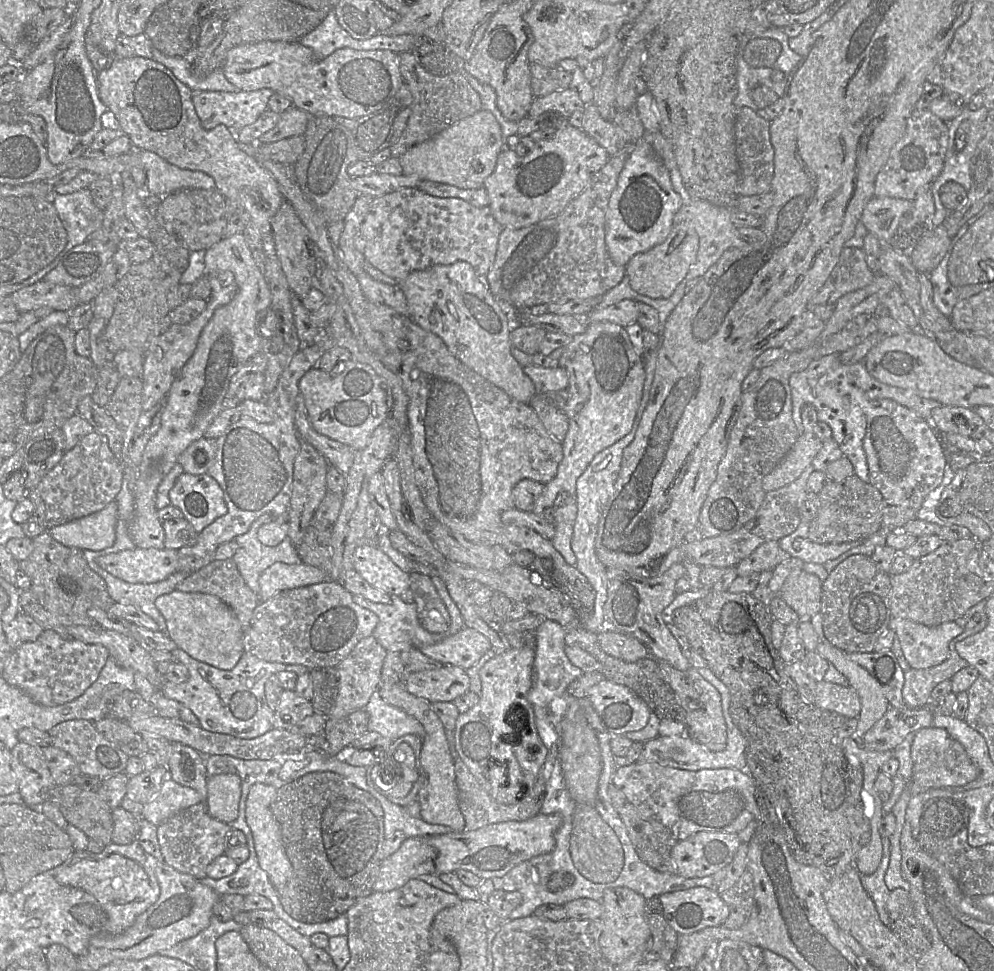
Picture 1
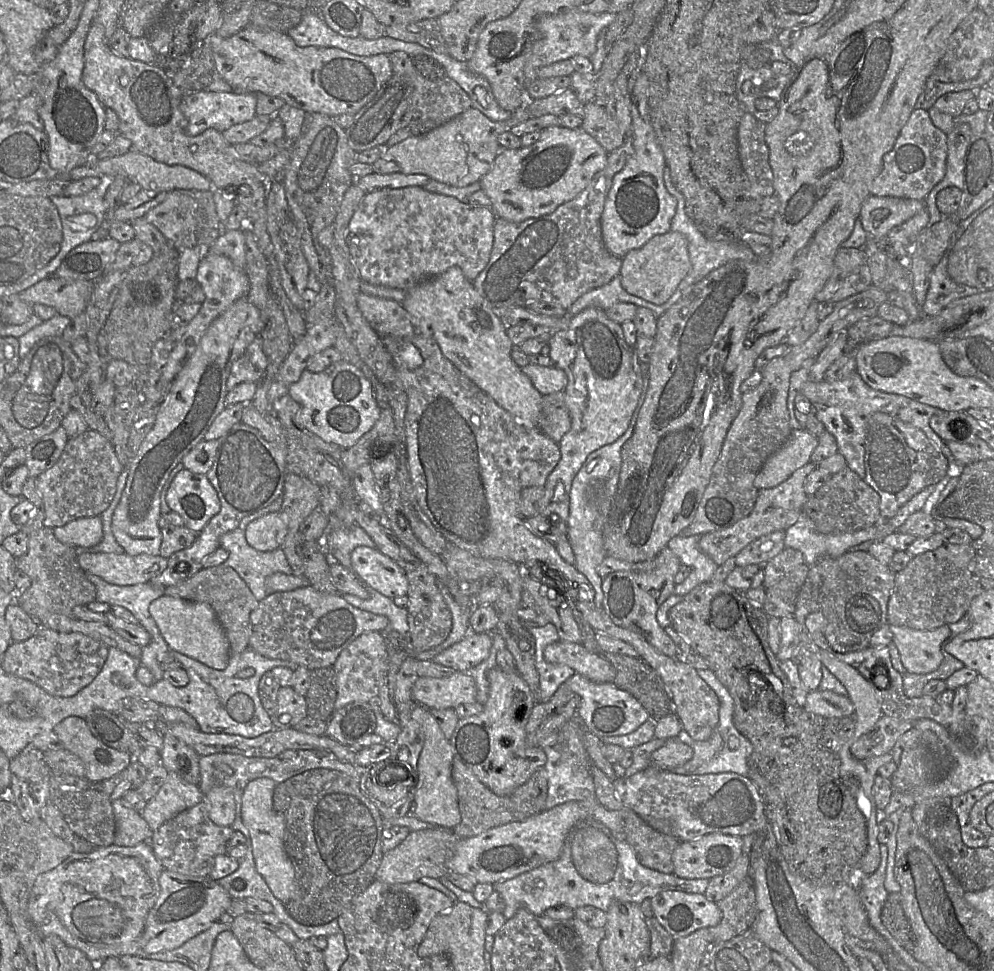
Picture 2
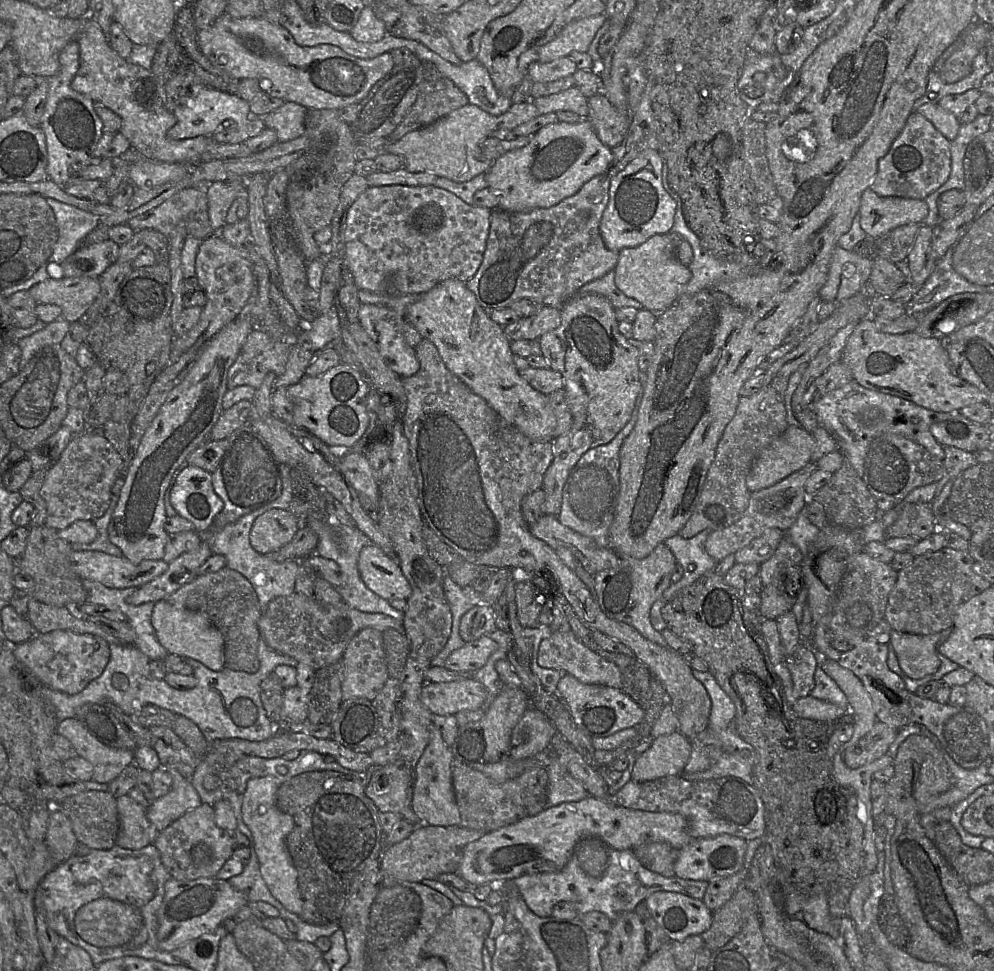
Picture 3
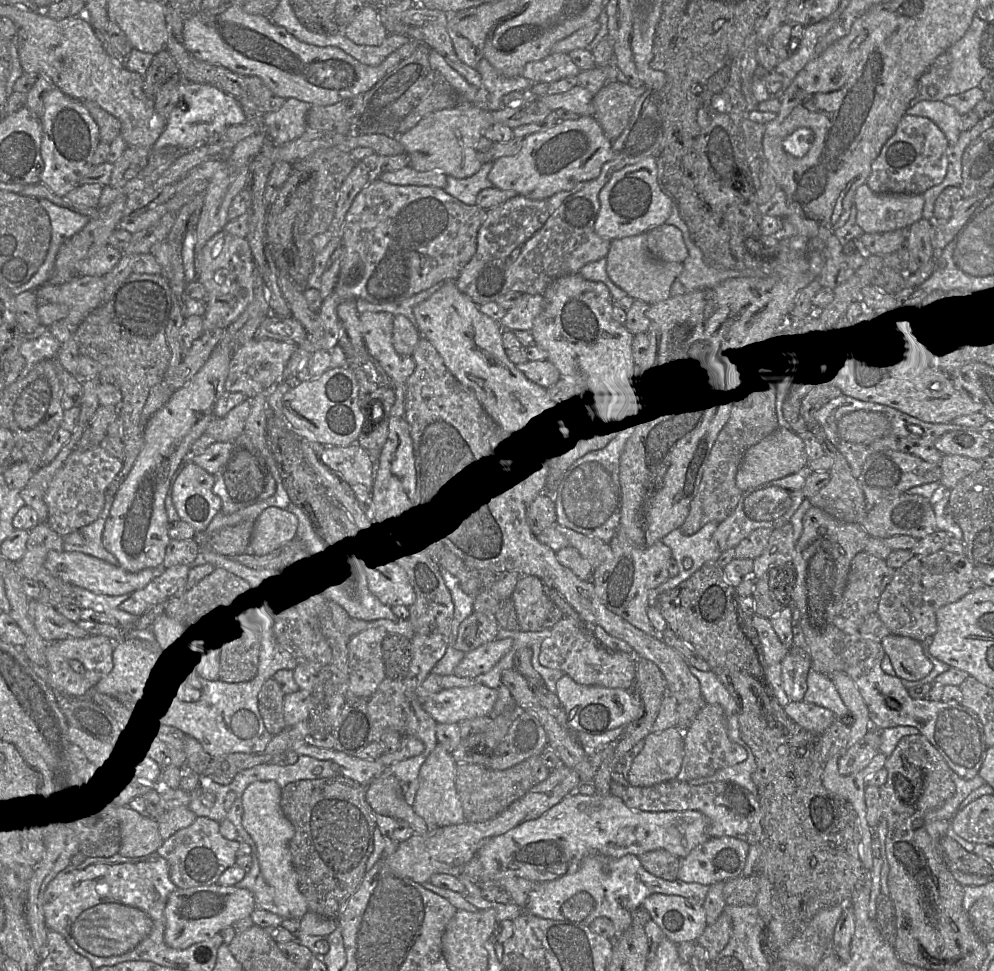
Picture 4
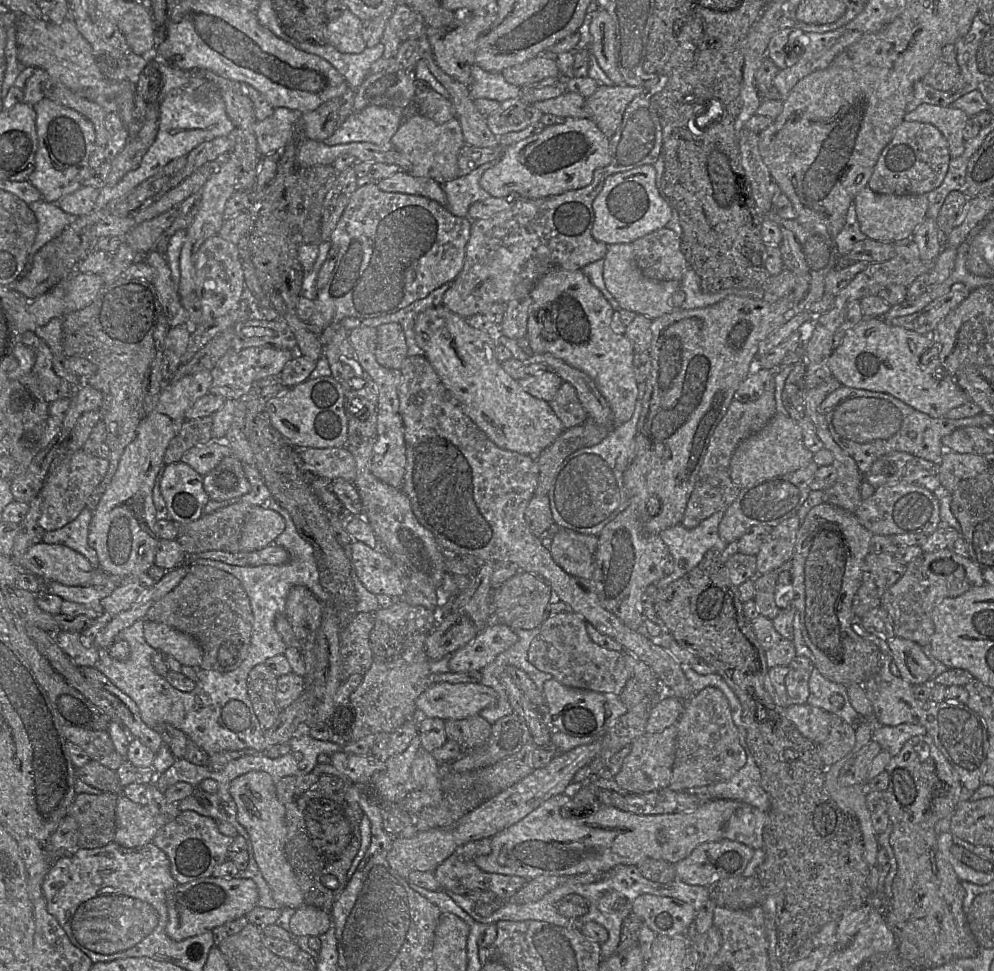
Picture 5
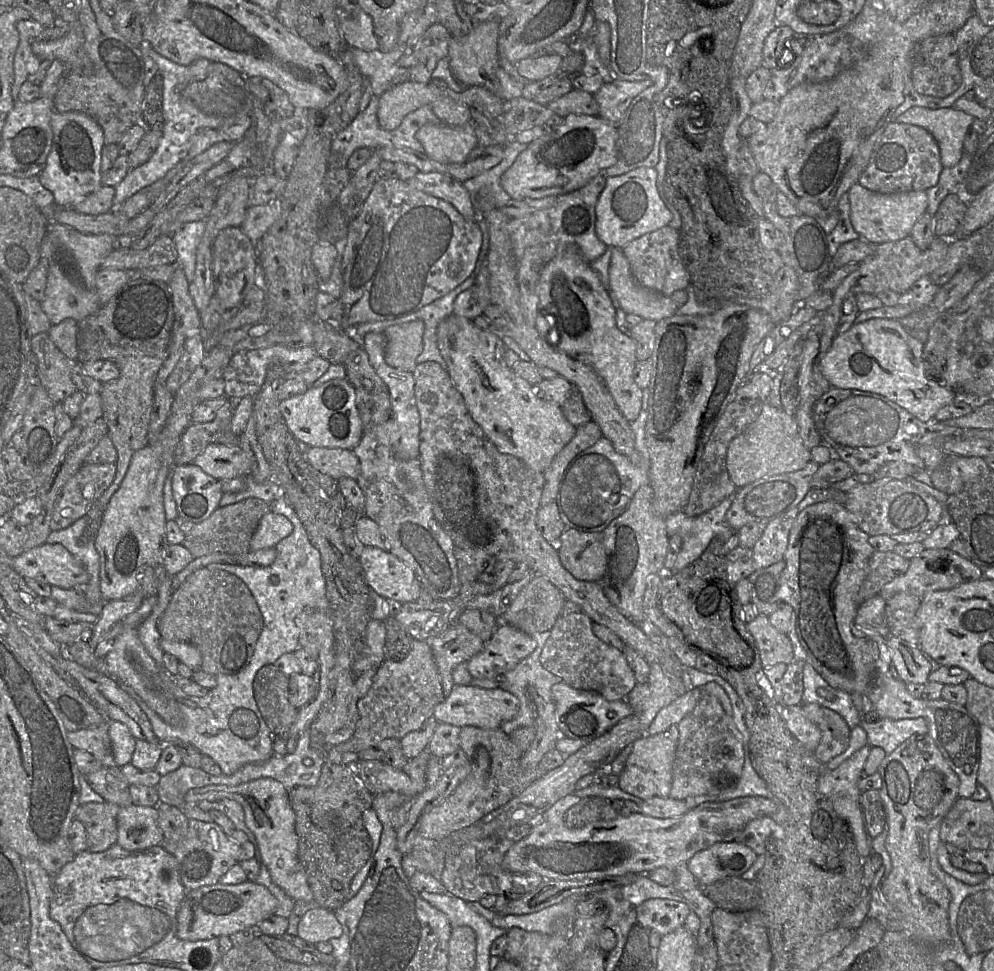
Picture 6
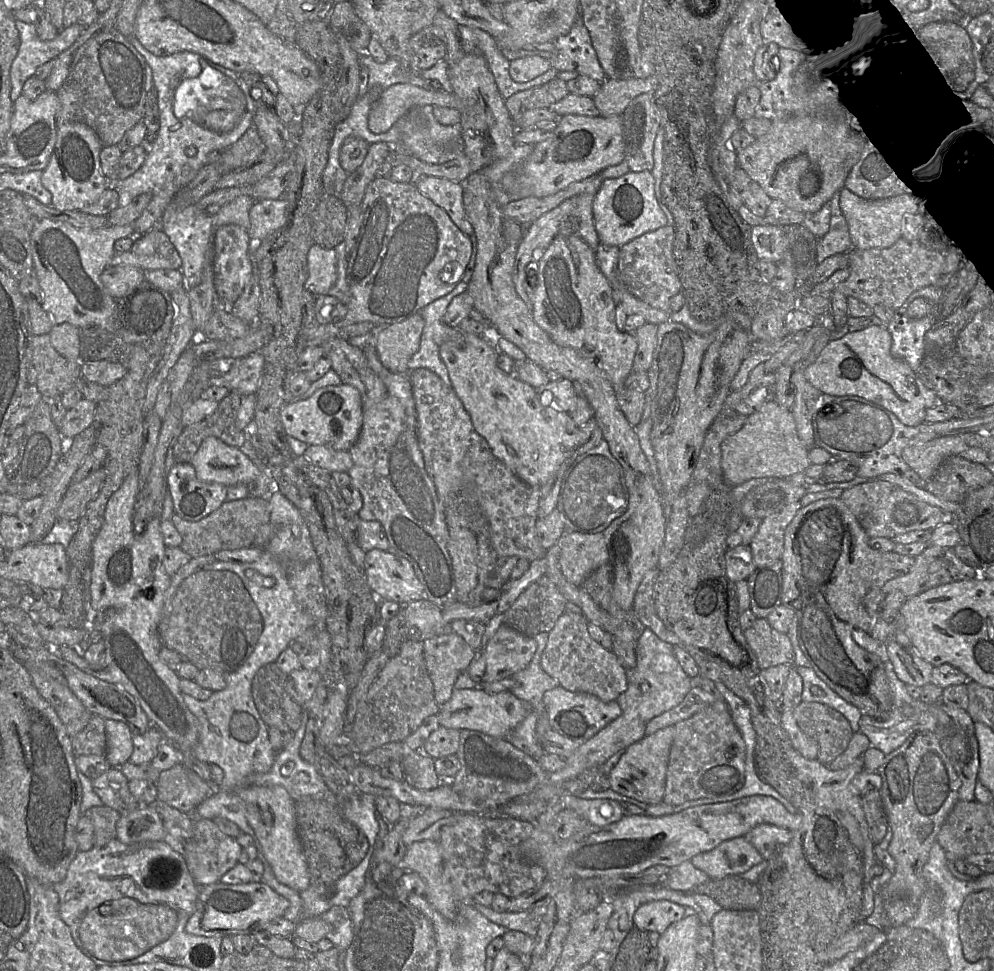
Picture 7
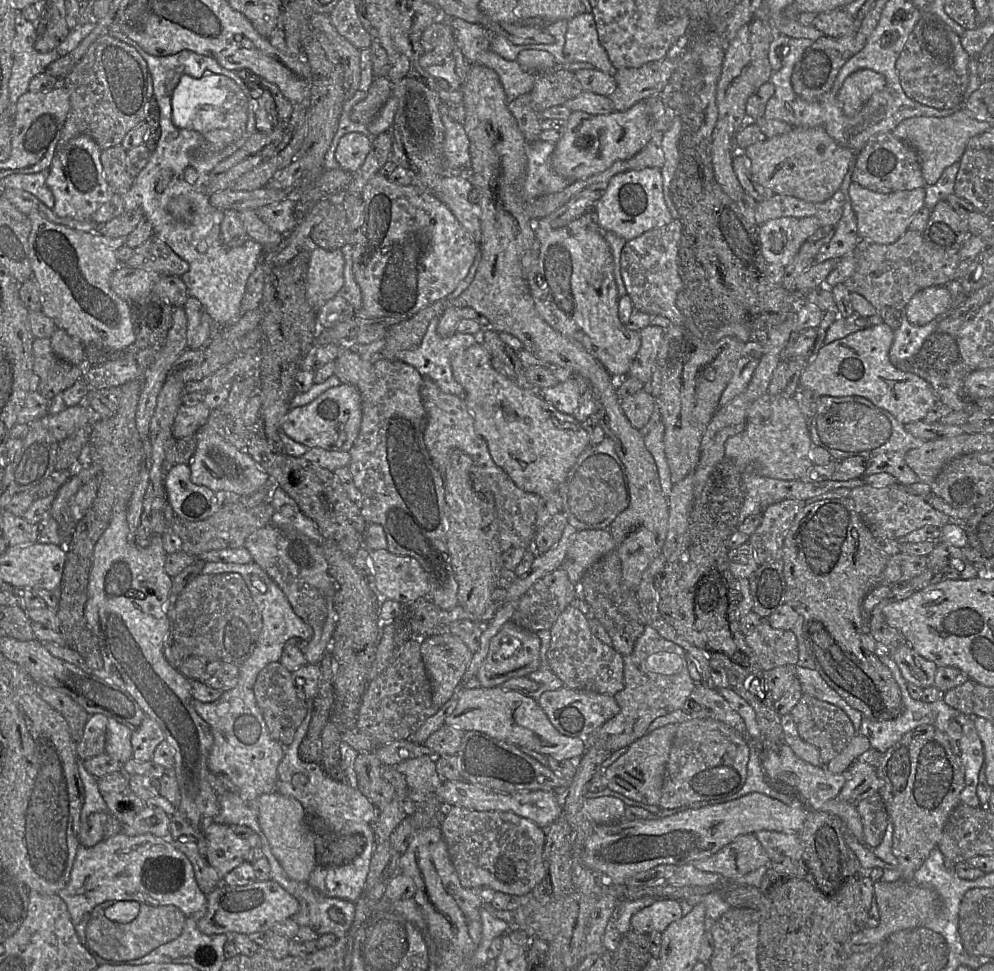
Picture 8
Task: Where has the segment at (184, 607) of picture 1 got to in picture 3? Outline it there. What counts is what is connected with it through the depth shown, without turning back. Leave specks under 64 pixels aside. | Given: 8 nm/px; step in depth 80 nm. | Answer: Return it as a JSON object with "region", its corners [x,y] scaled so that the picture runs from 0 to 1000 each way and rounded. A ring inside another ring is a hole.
{"region":[[[163,617],[155,622],[152,642],[159,660],[171,674],[194,678],[214,691],[226,687],[225,656],[207,630],[177,625]]]}

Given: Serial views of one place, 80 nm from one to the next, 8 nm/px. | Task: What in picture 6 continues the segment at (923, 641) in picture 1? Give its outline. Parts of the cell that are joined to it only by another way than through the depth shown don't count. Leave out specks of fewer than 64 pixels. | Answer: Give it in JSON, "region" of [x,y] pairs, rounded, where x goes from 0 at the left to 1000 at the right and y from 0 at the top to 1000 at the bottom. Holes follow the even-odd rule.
{"region":[[[900,656],[891,657],[891,664],[896,674],[896,683],[902,697],[909,703],[932,704],[938,685],[935,677],[925,666],[915,665]]]}

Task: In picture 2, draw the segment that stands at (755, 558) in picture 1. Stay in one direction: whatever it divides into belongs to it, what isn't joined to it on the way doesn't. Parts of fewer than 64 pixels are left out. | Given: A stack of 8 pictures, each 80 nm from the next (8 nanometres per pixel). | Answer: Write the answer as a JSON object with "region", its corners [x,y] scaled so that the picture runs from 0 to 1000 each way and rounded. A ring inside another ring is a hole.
{"region":[[[790,547],[767,552],[745,566],[739,574],[741,583],[769,583],[790,564]]]}

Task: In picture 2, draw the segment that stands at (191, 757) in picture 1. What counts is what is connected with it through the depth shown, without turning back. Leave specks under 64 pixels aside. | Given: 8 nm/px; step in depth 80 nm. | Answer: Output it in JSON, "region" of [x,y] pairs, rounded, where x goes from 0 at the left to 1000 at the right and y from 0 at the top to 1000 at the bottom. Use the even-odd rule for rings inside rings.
{"region":[[[162,754],[164,770],[160,773],[161,787],[170,795],[176,796],[181,802],[198,808],[201,805],[201,779],[170,754]]]}

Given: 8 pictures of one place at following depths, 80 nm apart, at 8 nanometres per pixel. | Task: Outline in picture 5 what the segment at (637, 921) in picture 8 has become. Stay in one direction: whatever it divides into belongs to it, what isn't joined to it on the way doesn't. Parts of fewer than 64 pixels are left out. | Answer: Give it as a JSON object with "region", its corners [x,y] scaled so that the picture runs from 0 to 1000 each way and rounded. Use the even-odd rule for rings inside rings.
{"region":[[[648,921],[638,931],[638,941],[643,942],[650,953],[667,964],[691,964],[693,956],[700,946],[702,938],[698,934],[684,926]]]}

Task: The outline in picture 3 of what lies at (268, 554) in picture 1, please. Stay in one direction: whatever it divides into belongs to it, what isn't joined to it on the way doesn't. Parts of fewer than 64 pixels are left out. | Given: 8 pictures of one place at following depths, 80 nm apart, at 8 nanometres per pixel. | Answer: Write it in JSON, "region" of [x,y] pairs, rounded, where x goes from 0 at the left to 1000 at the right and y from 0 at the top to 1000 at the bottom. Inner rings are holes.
{"region":[[[282,478],[282,486],[284,505],[278,515],[253,528],[242,531],[236,538],[227,541],[222,546],[213,546],[211,544],[201,550],[202,557],[209,559],[214,571],[224,572],[227,576],[227,583],[242,590],[253,600],[260,615],[263,632],[275,617],[282,614],[290,614],[297,610],[297,596],[302,587],[301,577],[276,578],[271,573],[257,567],[251,556],[254,541],[263,529],[272,524],[290,525],[291,523],[295,514],[292,481],[288,478]]]}

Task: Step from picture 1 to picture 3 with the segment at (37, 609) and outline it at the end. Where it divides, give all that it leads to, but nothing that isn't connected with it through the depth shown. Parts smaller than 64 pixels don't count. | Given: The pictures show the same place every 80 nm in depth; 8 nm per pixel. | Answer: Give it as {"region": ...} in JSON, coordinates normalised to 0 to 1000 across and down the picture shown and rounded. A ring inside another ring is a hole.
{"region":[[[46,541],[29,545],[26,564],[16,577],[17,588],[26,590],[34,597],[29,616],[56,625],[65,625],[68,621],[87,621],[88,609],[84,597],[70,584],[69,573],[72,567],[71,560],[62,556],[56,546]]]}

